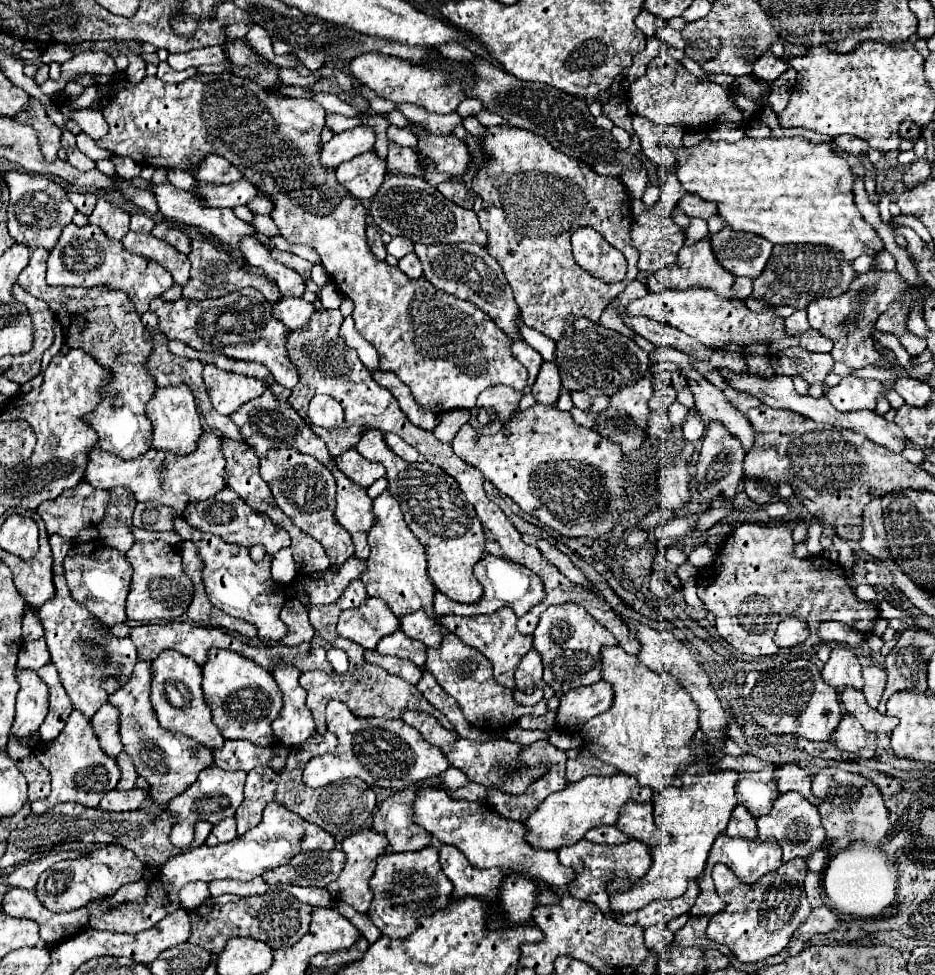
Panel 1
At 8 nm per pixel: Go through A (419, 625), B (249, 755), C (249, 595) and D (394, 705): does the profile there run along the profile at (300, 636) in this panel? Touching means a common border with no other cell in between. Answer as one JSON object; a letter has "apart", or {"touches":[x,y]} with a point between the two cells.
{"A":"apart","B":"apart","C":{"touches":[283,622]},"D":{"touches":[310,621]}}

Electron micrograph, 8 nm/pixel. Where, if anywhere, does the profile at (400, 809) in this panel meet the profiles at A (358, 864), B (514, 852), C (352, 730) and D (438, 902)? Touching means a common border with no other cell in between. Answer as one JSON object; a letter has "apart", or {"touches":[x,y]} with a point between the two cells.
{"A":{"touches":[382,834]},"B":{"touches":[413,815]},"C":{"touches":[404,788]},"D":{"touches":[408,851]}}

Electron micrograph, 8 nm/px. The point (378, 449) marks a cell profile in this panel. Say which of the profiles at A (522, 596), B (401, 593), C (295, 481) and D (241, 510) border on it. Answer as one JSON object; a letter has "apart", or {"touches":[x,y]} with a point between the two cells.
{"A":{"touches":[478,582]},"B":{"touches":[414,536]},"C":"apart","D":"apart"}

